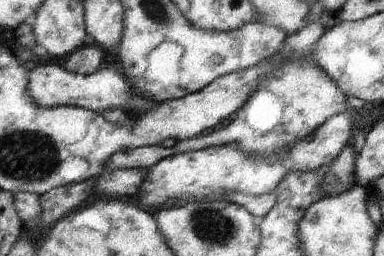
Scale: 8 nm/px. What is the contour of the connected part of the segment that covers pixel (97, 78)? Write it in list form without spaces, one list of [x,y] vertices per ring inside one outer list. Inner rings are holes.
[[[45,63],[37,65],[27,73],[27,89],[35,105],[39,107],[57,107],[57,106],[79,106],[83,109],[102,113],[107,110],[124,109],[125,105],[133,105],[137,112],[133,116],[147,109],[147,101],[140,93],[135,95],[131,93],[129,81],[125,75],[121,75],[115,69],[109,67],[98,69],[91,75],[77,75],[62,65]]]

